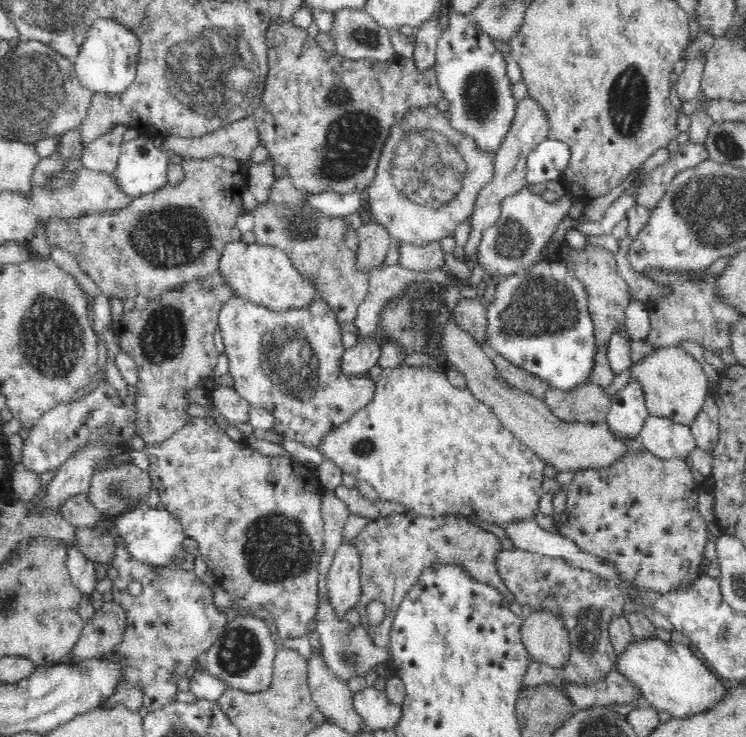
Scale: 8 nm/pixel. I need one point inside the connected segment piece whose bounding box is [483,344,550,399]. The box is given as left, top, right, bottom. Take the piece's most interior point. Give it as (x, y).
(516, 376)

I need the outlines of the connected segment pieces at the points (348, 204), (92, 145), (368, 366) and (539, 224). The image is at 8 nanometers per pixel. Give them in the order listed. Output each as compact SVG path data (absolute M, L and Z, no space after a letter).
M336 191L322 192L309 196L307 203L316 210L330 216L346 216L360 211L362 192L346 192L340 194Z
M119 123L110 132L89 142L81 154L83 166L96 172L112 175L119 161L125 127L127 126Z
M369 336L359 338L351 348L344 350L341 361L341 372L344 376L354 378L358 374L369 372L380 358L380 343Z
M531 186L522 187L518 192L507 196L501 204L501 215L490 228L483 230L478 246L478 264L486 274L505 279L515 273L524 272L540 262L542 250L549 238L556 232L560 220L567 214L568 202L548 206L532 193Z

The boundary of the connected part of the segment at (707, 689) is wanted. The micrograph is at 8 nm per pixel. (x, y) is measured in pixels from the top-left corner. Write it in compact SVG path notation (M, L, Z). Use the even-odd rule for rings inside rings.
M659 638L634 640L617 659L616 668L641 690L646 704L676 719L710 712L728 692L720 678L710 671L710 667L680 642L672 643Z

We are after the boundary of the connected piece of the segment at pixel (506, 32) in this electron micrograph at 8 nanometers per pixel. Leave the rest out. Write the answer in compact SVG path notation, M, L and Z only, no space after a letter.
M452 10L448 16L448 26L436 40L436 60L433 64L434 76L442 98L448 100L450 108L446 115L450 119L450 127L464 137L470 137L476 147L486 152L496 152L504 142L515 117L518 102L512 92L512 80L506 72L504 53L498 52L492 38L508 42L509 38L519 30L510 24L516 14L504 12L504 20L500 22L504 30L482 28L468 15Z

